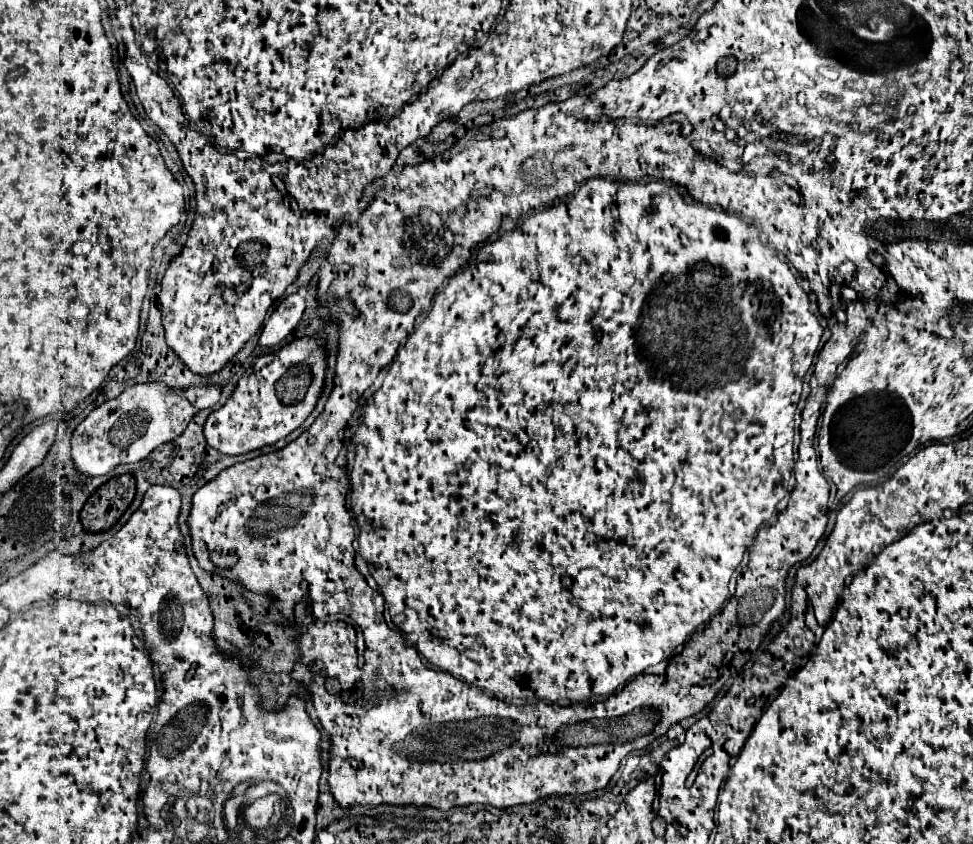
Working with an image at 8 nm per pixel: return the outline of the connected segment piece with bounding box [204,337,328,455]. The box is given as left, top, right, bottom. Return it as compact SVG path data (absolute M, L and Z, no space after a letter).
M300 337L290 341L276 353L272 363L258 371L250 369L244 373L232 397L220 409L210 413L204 425L206 441L220 453L242 455L290 435L306 421L322 397L326 369L328 363L324 339Z

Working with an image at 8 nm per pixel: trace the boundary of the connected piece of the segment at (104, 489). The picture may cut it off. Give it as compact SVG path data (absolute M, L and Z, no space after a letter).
M132 473L112 477L106 481L84 505L80 519L86 531L98 533L110 529L128 509L136 493L136 479Z

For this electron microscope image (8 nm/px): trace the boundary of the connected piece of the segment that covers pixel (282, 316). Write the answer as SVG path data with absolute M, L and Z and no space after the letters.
M300 295L284 297L282 303L276 307L276 311L270 315L268 323L264 325L260 333L260 345L272 347L274 341L280 343L300 321L304 313L304 299Z

